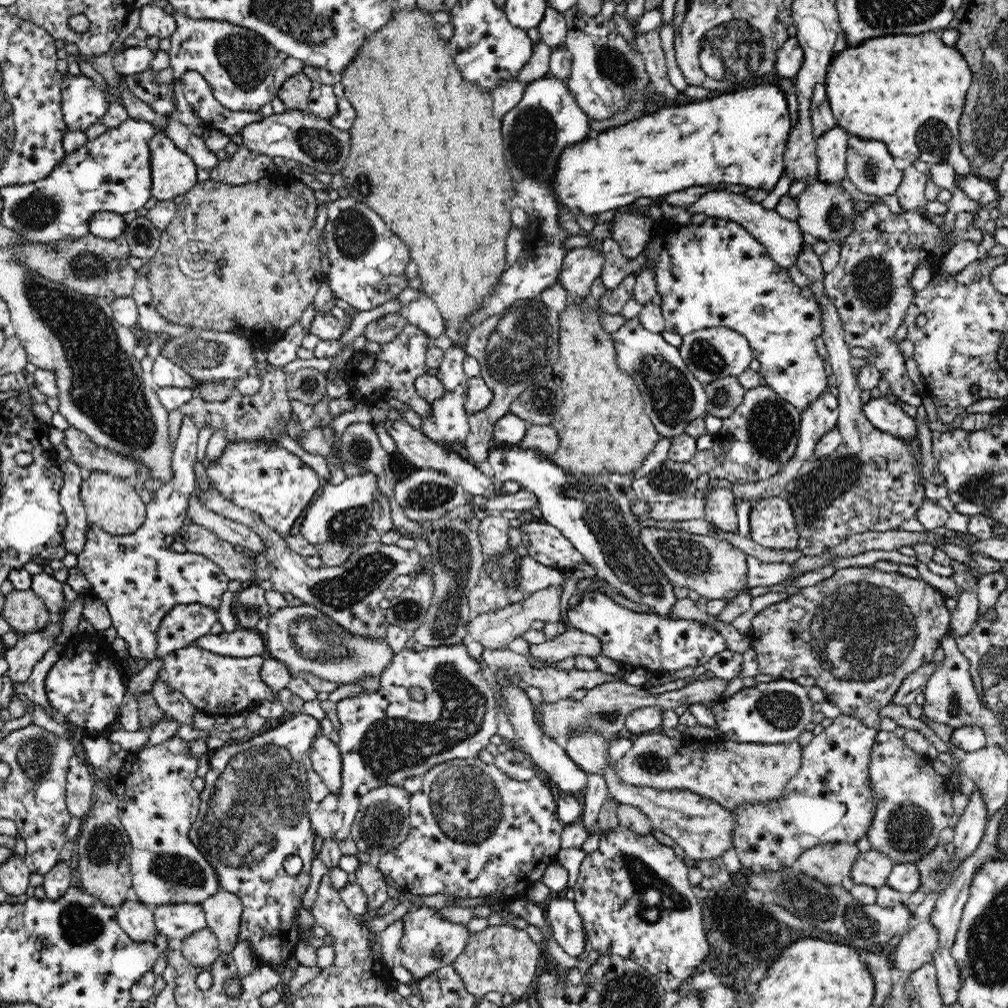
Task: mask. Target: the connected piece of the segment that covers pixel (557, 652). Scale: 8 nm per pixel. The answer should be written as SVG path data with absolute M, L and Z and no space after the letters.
M568 628L568 630L555 639L529 644L532 658L545 660L548 664L566 660L568 656L591 656L601 654L601 642L590 634L580 630Z

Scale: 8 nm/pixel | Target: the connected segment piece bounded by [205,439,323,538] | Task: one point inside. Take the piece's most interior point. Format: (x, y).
(267, 479)

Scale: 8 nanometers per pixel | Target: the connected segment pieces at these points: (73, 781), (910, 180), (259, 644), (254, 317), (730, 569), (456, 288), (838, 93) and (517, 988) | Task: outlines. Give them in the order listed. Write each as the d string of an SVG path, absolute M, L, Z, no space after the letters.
M72 763L67 774L65 786L66 808L73 817L84 818L92 806L94 792L91 766L86 763Z
M909 165L903 170L903 179L895 192L904 211L920 211L926 201L926 175Z
M238 629L235 632L222 632L221 634L205 634L194 640L193 645L222 656L238 658L254 655L268 656L263 635L250 629Z
M282 174L275 175L266 180L260 179L254 182L247 182L243 185L232 186L208 179L202 183L196 183L186 192L184 200L178 205L175 217L170 224L161 231L160 246L156 254L148 260L150 268L146 278L150 283L150 293L152 293L152 303L156 311L162 315L169 323L181 324L195 329L217 330L220 332L230 331L251 339L255 348L270 347L273 342L270 339L281 337L293 324L299 322L302 313L314 300L316 291L323 282L322 254L318 246L319 231L314 227L319 201L316 199L315 191L308 185L302 183L293 176Z
M642 527L639 535L652 559L658 562L662 573L670 579L674 587L696 591L708 601L726 600L727 604L747 588L747 555L726 540L684 530L677 532L676 528L666 530L662 527Z
M394 6L390 20L382 28L365 36L365 43L355 54L356 58L350 66L344 68L341 74L342 86L346 101L354 107L356 120L350 128L350 154L341 170L343 184L348 189L349 197L366 204L371 210L378 213L384 222L398 235L410 251L410 260L418 265L418 275L421 278L421 292L434 301L446 324L460 324L470 313L481 307L494 286L497 285L500 275L508 268L507 264L507 236L511 226L511 212L514 210L512 198L515 188L512 186L512 176L508 174L504 162L504 148L502 148L501 122L492 114L493 97L484 92L473 82L466 81L448 48L448 41L443 40L438 33L434 18L429 10L416 7L413 10L400 9Z
M926 31L920 34L895 34L870 38L869 41L858 43L856 46L846 46L844 50L837 53L834 56L834 60L831 60L828 66L828 72L825 80L822 82L826 88L826 99L830 104L830 109L834 113L834 118L838 121L839 128L846 130L849 136L860 137L860 139L878 140L884 142L886 149L889 153L896 158L903 158L906 160L926 162L930 164L936 164L941 162L948 162L954 167L955 175L970 175L973 174L971 168L971 162L966 158L965 154L962 154L960 149L960 117L964 110L964 104L966 104L966 94L972 84L972 71L970 66L964 57L954 48L947 46L941 39L940 33Z
M512 925L490 926L468 938L464 952L451 964L460 975L464 988L482 998L488 992L508 993L517 1001L527 997L533 988L540 966L540 950L526 929Z

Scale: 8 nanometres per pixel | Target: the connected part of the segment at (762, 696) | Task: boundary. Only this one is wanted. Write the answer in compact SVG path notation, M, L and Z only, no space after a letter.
M773 680L766 684L756 684L754 688L742 688L731 698L721 698L711 707L712 713L723 736L734 742L753 742L754 744L784 744L797 740L798 735L806 731L806 726L812 722L813 703L808 697L809 689L792 680Z

